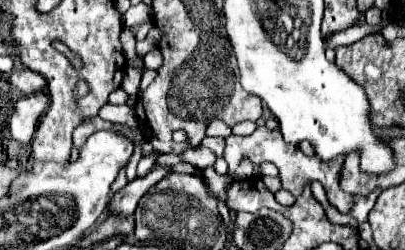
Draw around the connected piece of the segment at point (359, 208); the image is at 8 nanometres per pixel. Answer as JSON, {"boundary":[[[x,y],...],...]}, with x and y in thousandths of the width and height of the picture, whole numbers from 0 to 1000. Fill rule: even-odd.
{"boundary":[[[941,756],[921,764],[921,772],[906,780],[906,788],[872,788],[872,828],[862,836],[862,860],[867,860],[881,892],[906,884],[906,860],[911,860],[911,844],[921,836],[921,812],[926,812],[926,796],[931,796],[936,780],[941,780]]]}

